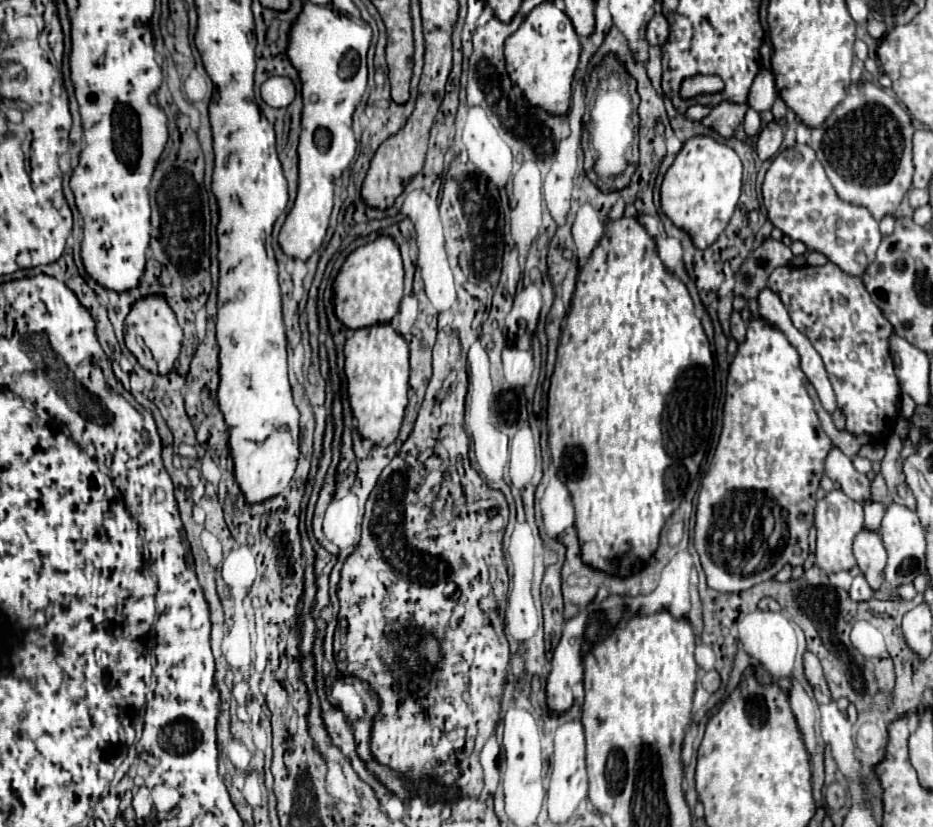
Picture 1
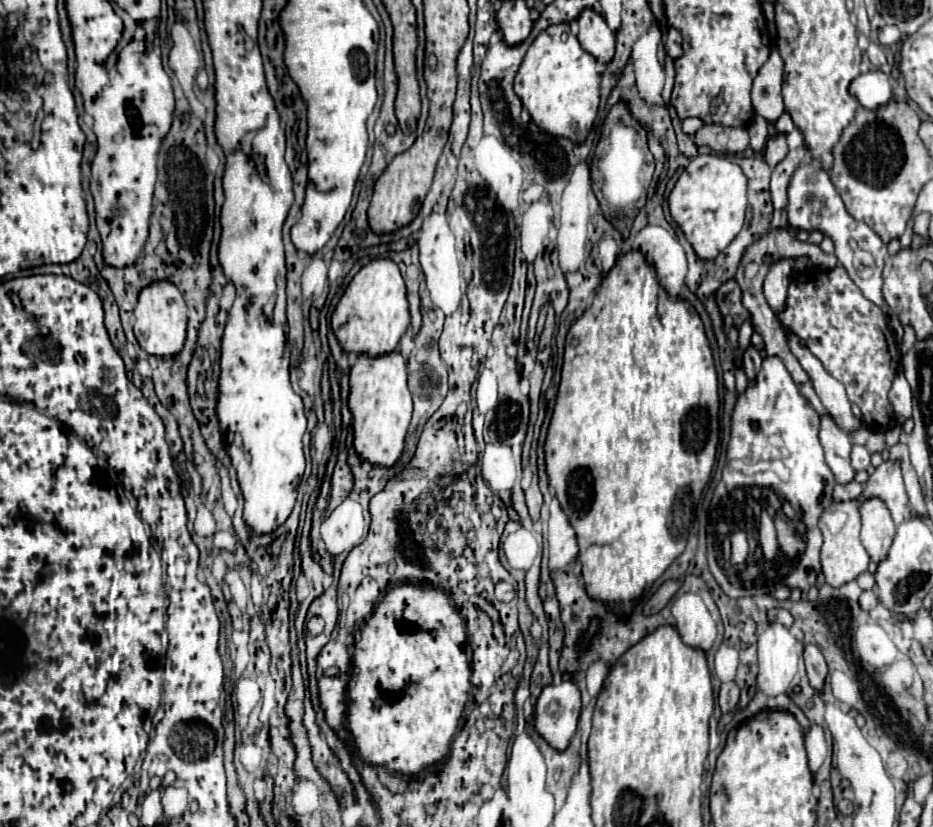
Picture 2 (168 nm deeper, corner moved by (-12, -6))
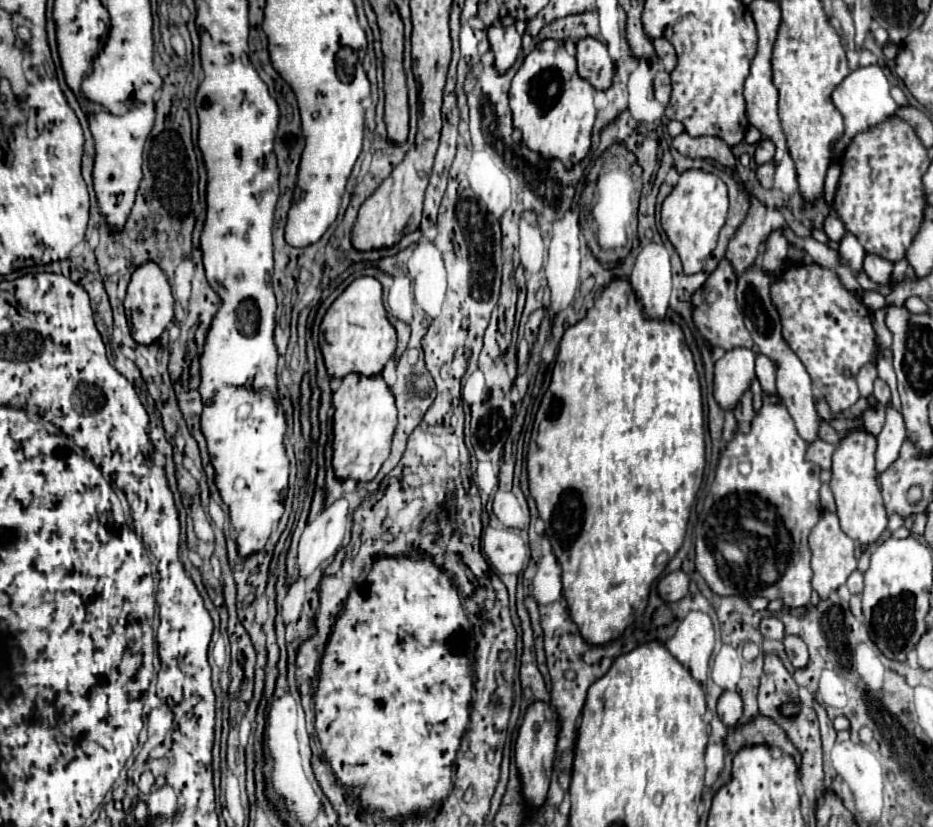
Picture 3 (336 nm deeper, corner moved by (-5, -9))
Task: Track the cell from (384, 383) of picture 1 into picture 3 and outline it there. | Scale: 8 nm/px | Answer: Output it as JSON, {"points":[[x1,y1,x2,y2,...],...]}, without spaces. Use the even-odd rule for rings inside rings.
{"points":[[350,374,342,380,340,388,332,396,334,406,334,452,332,466,334,476,338,480,356,480,370,482,384,460,390,454,392,434,398,424,398,410,394,404,394,396,382,376,358,376]]}

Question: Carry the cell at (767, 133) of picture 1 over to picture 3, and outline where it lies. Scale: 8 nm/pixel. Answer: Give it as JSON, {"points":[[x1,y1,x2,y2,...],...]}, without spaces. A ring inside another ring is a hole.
{"points":[[762,138,758,144,756,144,756,154,754,154,754,160,756,164,766,164,774,158,774,144,768,140,768,138]]}

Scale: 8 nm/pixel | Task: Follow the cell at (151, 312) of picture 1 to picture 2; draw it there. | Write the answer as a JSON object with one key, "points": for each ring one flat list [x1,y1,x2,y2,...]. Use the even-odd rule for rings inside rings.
{"points":[[169,281,151,283,139,295,139,303,135,307,135,337,139,345,155,357,175,357,181,353,187,339,187,305,179,289]]}

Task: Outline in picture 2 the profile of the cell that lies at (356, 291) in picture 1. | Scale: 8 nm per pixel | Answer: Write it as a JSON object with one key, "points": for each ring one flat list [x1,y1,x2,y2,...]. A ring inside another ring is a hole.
{"points":[[375,259,363,265,351,279,331,317,331,327,343,351,369,353,373,357,395,351,409,323,411,317,405,281,401,277,399,265,391,259]]}

